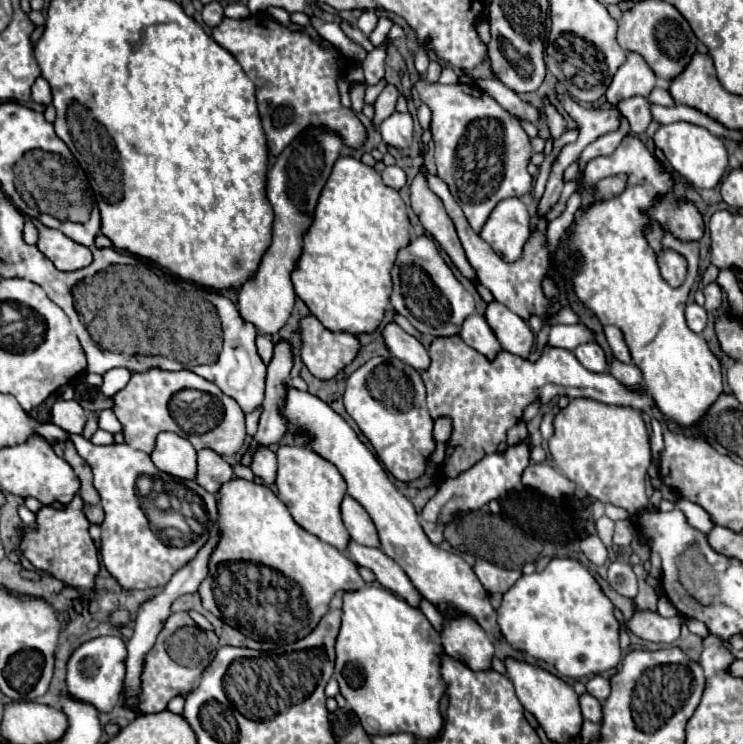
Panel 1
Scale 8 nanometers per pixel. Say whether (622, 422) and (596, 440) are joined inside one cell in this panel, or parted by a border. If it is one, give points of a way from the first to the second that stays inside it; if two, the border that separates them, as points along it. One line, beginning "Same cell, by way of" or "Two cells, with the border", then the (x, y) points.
Same cell, by way of (614, 443)

